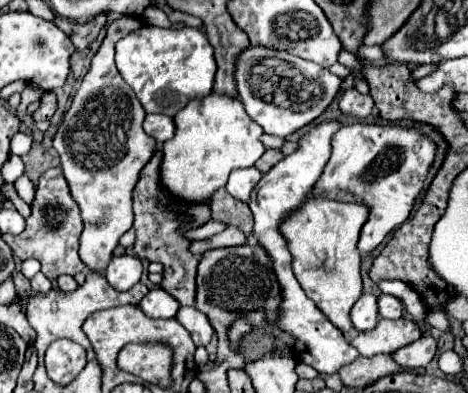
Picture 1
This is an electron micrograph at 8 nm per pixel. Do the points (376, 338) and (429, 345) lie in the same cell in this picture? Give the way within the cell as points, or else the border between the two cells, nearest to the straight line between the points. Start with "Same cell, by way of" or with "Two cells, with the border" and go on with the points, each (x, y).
Two cells, with the border (392, 354), (423, 336)

